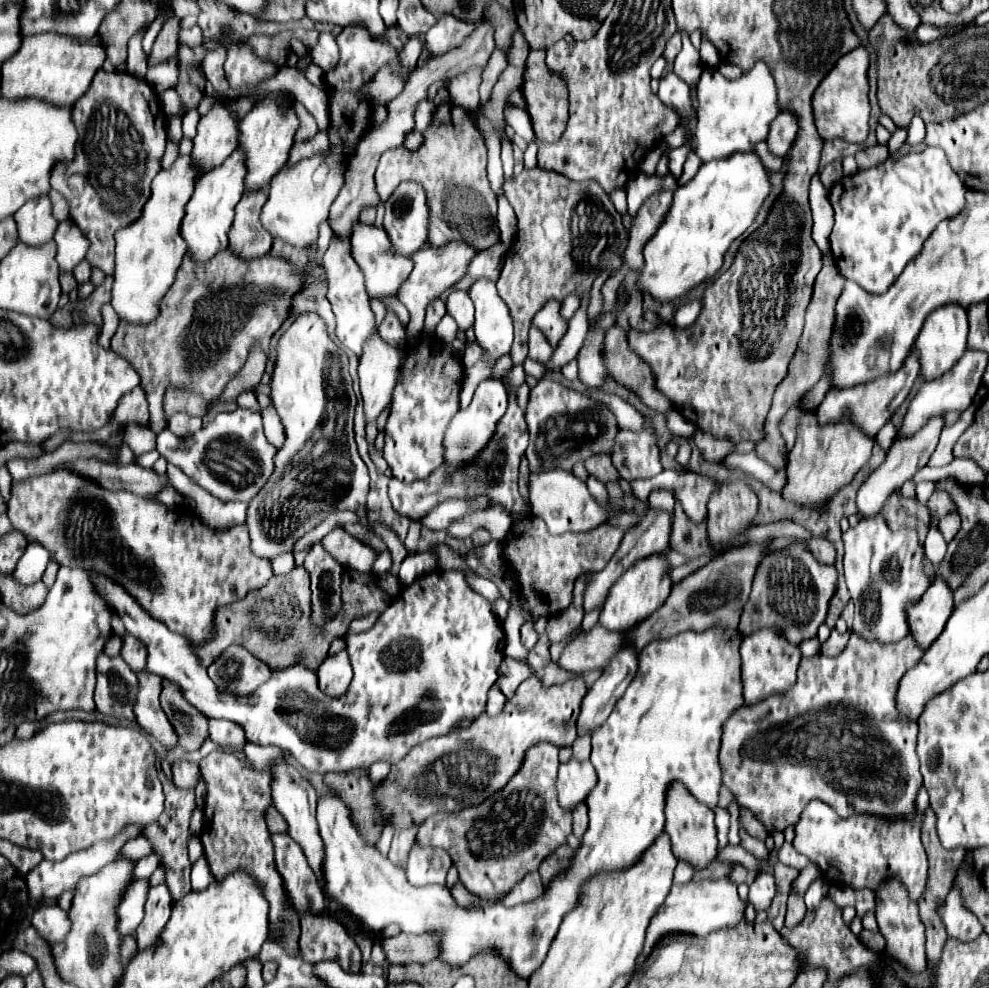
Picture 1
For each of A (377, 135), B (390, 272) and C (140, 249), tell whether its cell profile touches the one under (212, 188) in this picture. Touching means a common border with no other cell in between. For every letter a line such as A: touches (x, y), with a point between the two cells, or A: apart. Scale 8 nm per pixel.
A: apart
B: apart
C: touches (184, 214)

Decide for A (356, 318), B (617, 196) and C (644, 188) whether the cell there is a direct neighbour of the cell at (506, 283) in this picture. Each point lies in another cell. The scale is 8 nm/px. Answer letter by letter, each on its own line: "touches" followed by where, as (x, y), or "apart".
A: apart
B: touches (613, 205)
C: touches (623, 225)

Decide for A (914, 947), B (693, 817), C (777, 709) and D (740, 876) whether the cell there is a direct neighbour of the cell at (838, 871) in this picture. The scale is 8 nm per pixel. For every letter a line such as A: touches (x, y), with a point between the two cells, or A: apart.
A: touches (901, 884)
B: apart
C: touches (843, 817)
D: apart

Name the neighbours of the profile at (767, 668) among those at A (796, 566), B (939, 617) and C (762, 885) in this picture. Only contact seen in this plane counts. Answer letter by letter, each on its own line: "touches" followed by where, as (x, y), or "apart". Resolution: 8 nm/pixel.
A: touches (776, 633)
B: apart
C: apart

